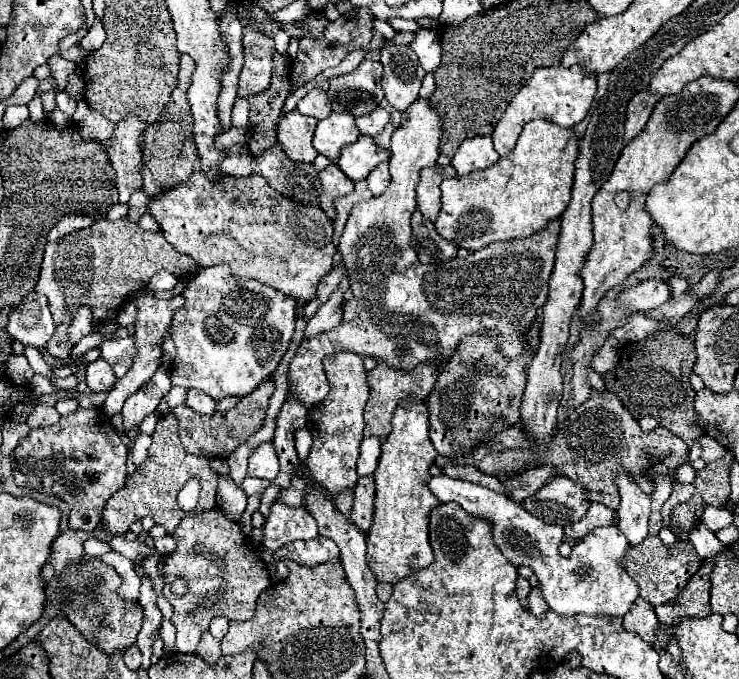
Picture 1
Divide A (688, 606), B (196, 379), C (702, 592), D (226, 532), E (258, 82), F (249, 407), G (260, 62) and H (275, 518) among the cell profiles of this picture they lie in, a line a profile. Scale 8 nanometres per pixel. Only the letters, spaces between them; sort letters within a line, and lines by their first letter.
A C
B
D
E G
F
H

